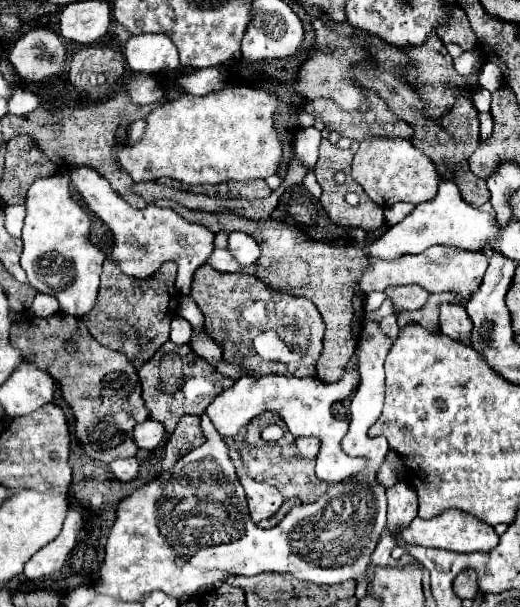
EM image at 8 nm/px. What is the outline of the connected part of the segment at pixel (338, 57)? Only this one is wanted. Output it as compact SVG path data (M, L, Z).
M312 19L312 29L314 29L314 43L308 51L306 61L298 69L298 75L294 81L294 91L310 101L316 97L328 97L328 99L334 99L342 109L356 111L360 107L362 93L360 93L360 87L356 87L352 67L358 61L366 59L366 53L362 49L362 41L356 43L352 39L334 35L334 31L328 29L320 19Z

